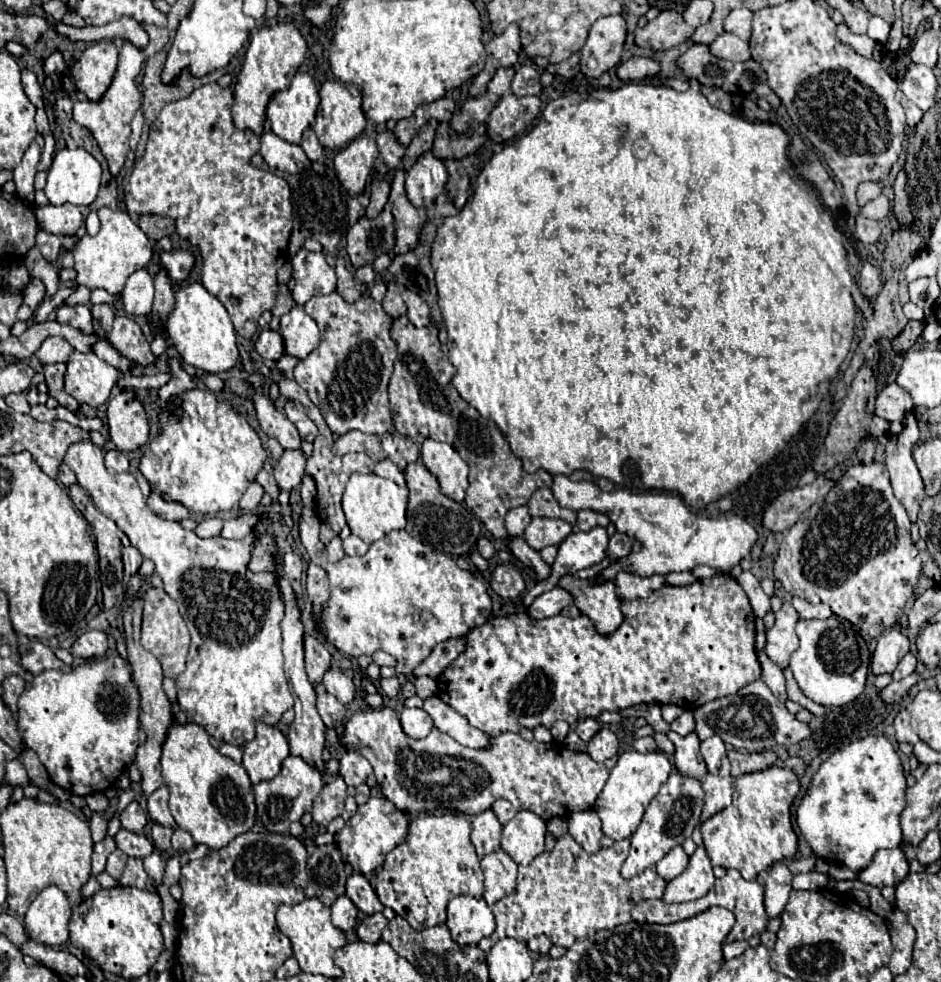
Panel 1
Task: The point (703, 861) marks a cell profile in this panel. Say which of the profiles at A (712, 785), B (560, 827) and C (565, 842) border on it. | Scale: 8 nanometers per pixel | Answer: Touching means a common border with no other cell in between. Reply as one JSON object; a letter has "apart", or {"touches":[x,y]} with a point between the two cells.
{"A":"apart","B":"apart","C":{"touches":[663,890]}}

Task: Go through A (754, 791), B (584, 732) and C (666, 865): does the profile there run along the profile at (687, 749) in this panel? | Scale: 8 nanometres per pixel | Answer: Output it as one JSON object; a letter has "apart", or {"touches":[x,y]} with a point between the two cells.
{"A":"apart","B":"apart","C":"apart"}

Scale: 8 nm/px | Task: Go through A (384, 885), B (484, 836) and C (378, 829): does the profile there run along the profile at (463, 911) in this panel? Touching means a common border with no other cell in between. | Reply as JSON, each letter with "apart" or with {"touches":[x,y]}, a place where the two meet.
{"A":{"touches":[454,897]},"B":"apart","C":"apart"}

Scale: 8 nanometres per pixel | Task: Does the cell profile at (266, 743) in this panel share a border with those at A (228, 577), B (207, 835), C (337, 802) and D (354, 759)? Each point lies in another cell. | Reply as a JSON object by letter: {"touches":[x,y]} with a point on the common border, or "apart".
{"A":{"touches":[255,728]},"B":{"touches":[247,773]},"C":"apart","D":"apart"}

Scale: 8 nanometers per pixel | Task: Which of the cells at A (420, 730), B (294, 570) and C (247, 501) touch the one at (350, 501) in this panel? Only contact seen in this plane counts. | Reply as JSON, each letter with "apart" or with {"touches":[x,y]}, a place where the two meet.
{"A":"apart","B":"apart","C":"apart"}

